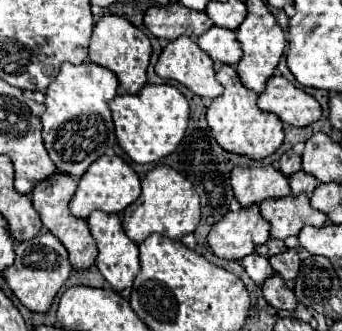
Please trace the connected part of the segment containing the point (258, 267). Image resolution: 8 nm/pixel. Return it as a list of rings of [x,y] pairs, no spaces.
[[[257,253],[243,257],[243,259],[241,259],[241,265],[245,267],[247,275],[253,279],[255,285],[261,285],[265,279],[269,279],[271,275],[275,275],[273,267],[269,265],[269,259],[267,259],[267,257],[261,257],[261,255],[257,255]]]

